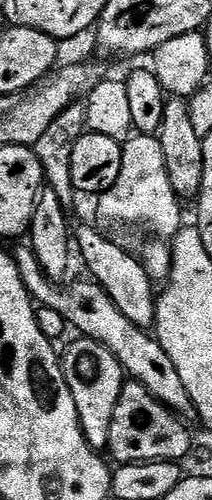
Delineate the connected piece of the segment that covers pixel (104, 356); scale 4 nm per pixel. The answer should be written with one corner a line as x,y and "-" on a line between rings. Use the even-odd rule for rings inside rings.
82,336
76,339
67,351
62,351
63,375
69,384
69,392
73,392
73,404
77,404
77,416
85,440
93,449
103,452
107,450
109,424
113,424
113,412
123,391
125,371
117,356
113,356
113,352
109,352
109,348
100,342

